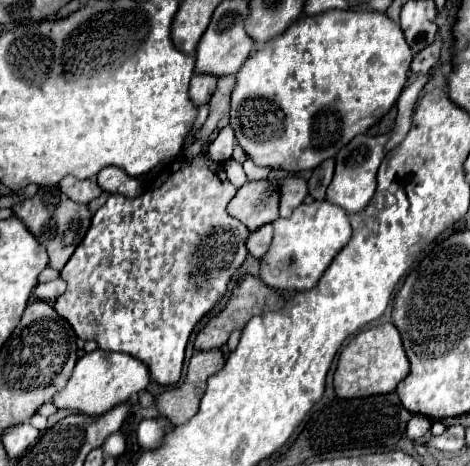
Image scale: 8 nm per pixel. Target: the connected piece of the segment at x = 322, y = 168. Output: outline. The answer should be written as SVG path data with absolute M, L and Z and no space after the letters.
M326 160L322 162L310 176L308 180L308 188L310 188L310 196L314 200L324 200L324 194L326 194L326 188L332 180L332 172L334 172L334 160Z

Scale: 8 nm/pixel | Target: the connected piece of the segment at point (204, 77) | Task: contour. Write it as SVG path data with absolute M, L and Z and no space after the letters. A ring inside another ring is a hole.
M194 74L190 80L190 100L196 106L202 106L210 102L214 90L216 90L216 76L212 74Z

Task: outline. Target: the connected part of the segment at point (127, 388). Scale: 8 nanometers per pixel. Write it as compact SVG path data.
M96 348L94 352L88 352L78 360L78 366L74 368L66 388L56 394L54 404L58 408L72 408L88 416L100 416L116 404L134 398L140 390L148 386L148 382L148 366L142 360L124 352L106 352Z

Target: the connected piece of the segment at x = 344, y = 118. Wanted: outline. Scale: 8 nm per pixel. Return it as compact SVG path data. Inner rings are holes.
M328 10L326 14L320 16L302 16L296 20L284 34L278 38L266 42L260 50L254 50L248 60L244 62L242 70L236 74L238 82L232 92L232 112L230 112L230 126L236 132L236 138L244 152L254 160L256 166L268 166L276 170L286 170L292 174L304 172L304 170L314 170L322 160L334 158L354 136L364 134L368 128L372 128L384 114L390 112L390 108L398 102L406 80L410 72L410 62L412 62L412 50L404 40L402 28L390 20L384 12L346 12L346 10Z

